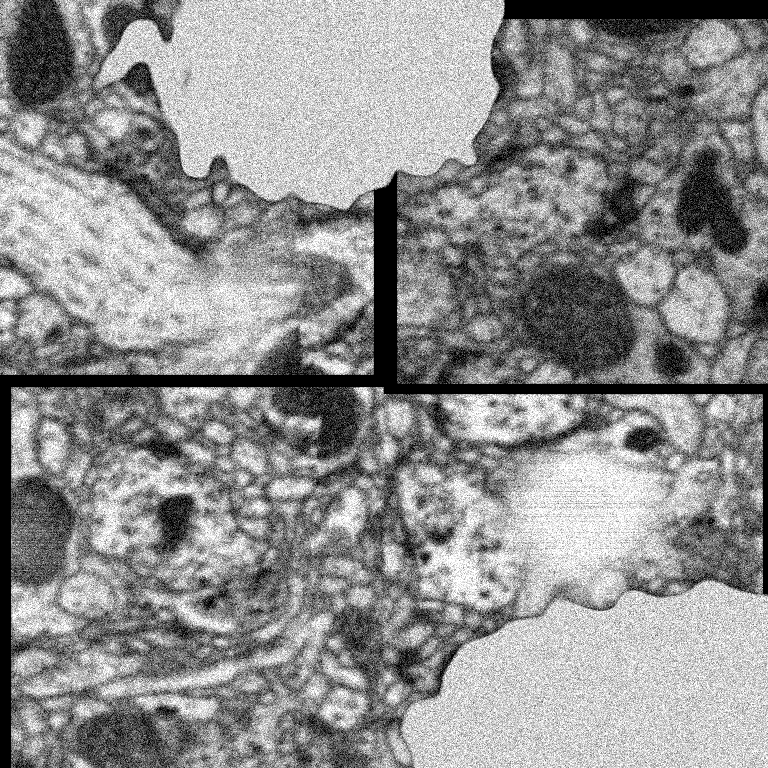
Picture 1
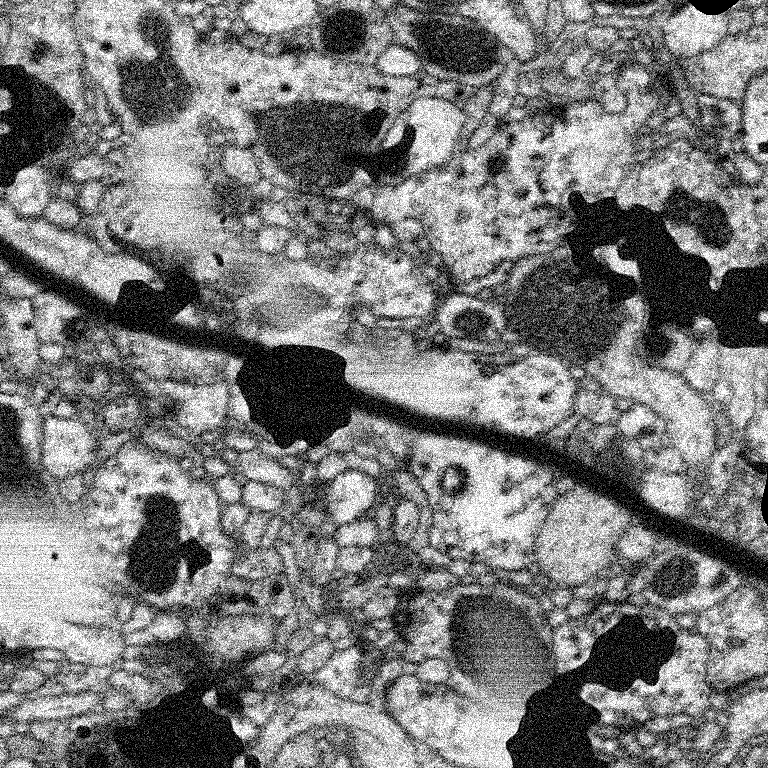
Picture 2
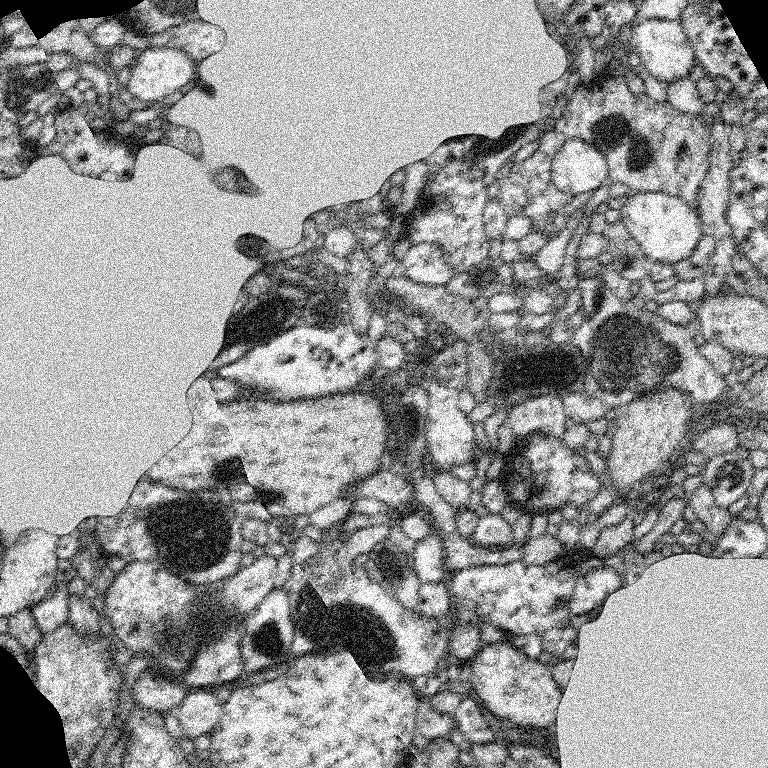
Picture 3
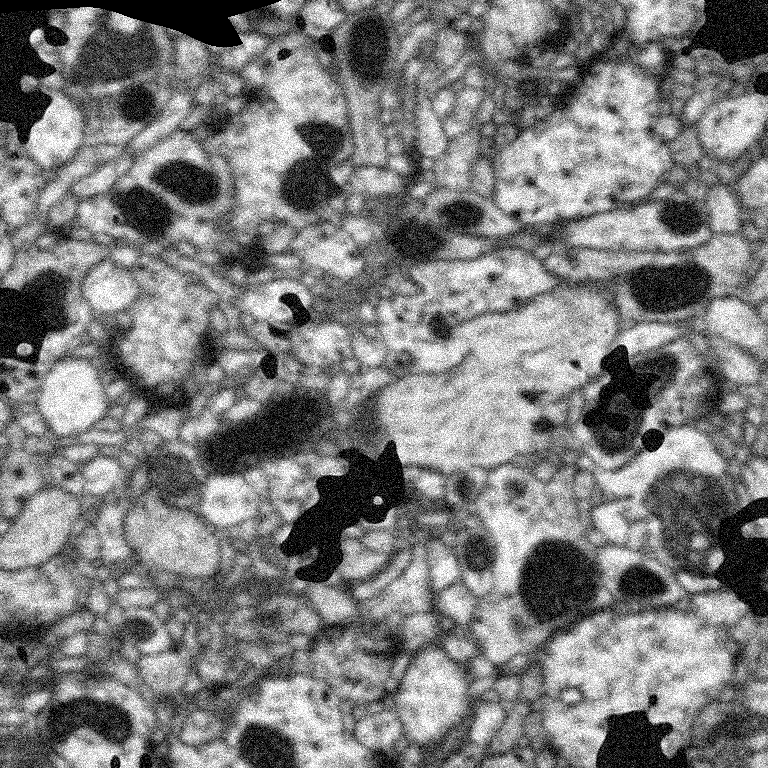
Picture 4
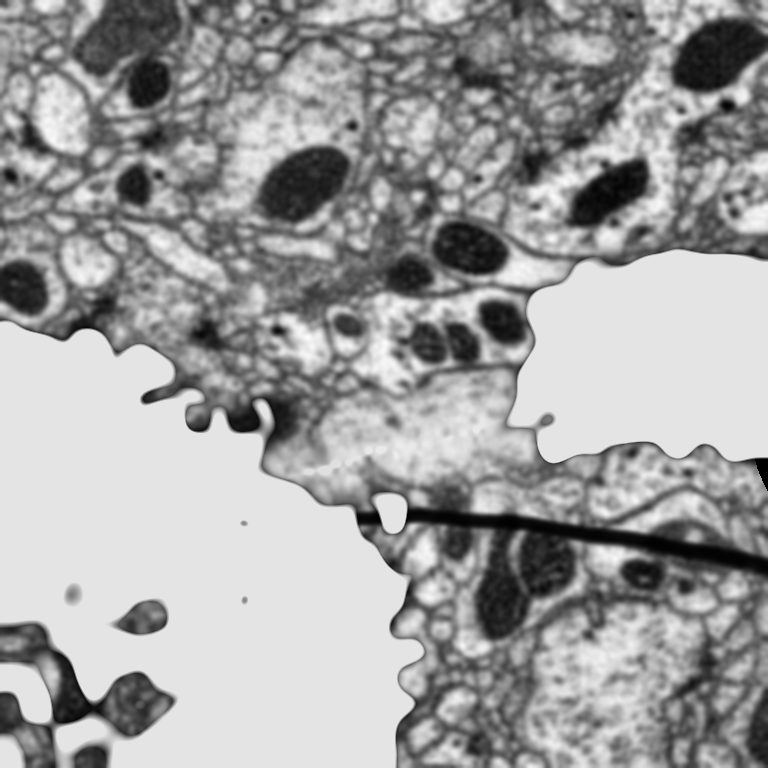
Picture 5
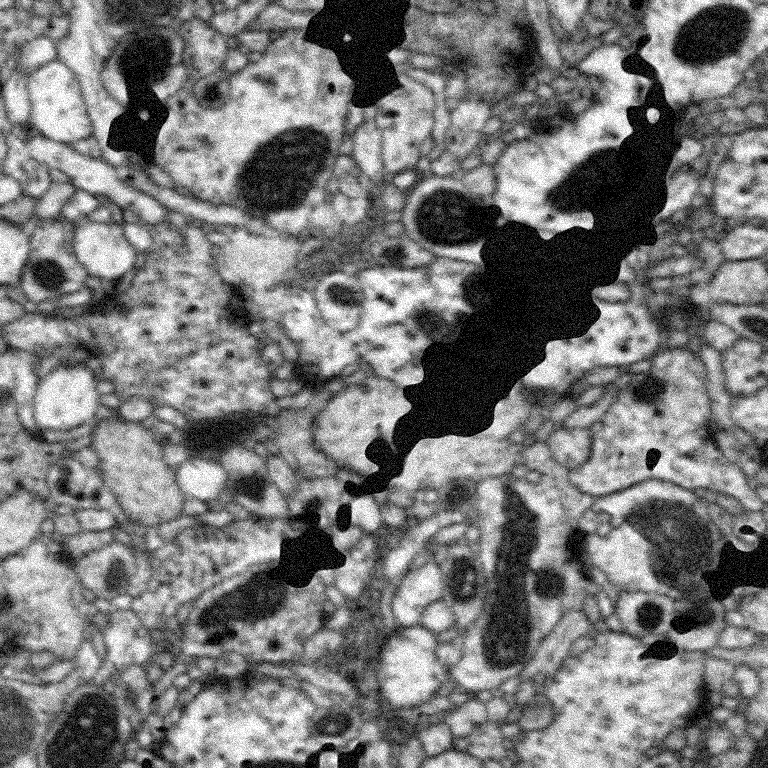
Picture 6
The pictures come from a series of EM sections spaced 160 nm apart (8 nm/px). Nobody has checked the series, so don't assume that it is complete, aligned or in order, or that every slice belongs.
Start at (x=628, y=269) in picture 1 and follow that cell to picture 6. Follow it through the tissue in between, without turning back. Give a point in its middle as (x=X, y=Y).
(x=103, y=248)

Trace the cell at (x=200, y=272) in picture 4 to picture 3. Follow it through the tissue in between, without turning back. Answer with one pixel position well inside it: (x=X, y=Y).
(x=424, y=263)

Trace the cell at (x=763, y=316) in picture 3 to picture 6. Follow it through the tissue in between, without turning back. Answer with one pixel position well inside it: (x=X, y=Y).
(x=19, y=520)

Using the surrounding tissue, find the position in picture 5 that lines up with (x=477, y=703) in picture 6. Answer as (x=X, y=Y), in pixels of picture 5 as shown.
(x=472, y=682)

